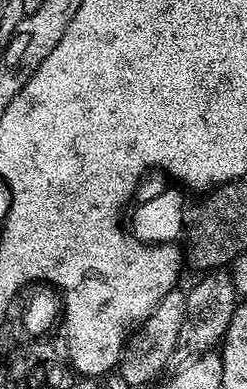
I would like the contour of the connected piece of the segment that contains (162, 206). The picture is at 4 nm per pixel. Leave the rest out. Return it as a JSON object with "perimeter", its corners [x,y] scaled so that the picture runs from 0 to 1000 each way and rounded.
{"perimeter":[[[607,424],[571,445],[571,458],[538,481],[530,496],[522,496],[526,535],[522,545],[547,553],[547,568],[522,576],[526,599],[555,612],[559,620],[579,627],[700,627],[721,630],[725,604],[741,596],[741,584],[757,576],[757,563],[773,555],[773,542],[802,542],[810,530],[846,530],[862,522],[866,486],[818,486],[806,496],[806,517],[798,519],[781,504],[789,504],[785,486],[749,476],[749,465],[737,458],[717,458],[713,450],[684,447],[680,442],[652,440],[636,432],[619,432]]]}

